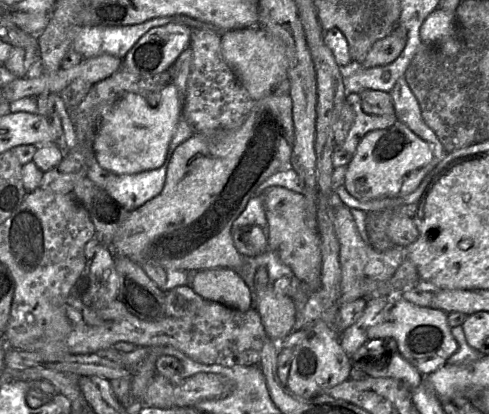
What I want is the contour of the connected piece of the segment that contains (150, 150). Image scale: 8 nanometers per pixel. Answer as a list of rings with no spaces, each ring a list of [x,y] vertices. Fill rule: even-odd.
[[[176,85],[163,88],[157,106],[150,106],[147,101],[135,93],[127,93],[117,100],[101,119],[93,149],[100,166],[113,174],[136,174],[160,168],[166,161],[169,144],[175,134],[178,121],[182,115],[183,98],[180,97]]]

